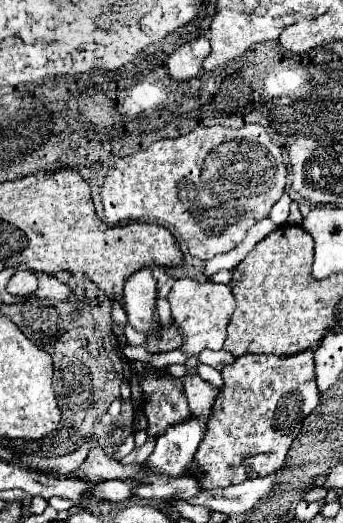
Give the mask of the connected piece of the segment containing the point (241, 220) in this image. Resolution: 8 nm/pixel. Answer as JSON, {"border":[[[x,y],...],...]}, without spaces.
{"border":[[[249,123],[239,129],[223,125],[201,125],[187,135],[175,139],[159,139],[149,149],[137,151],[129,163],[117,159],[101,187],[101,203],[109,225],[133,221],[157,221],[173,227],[185,241],[189,253],[199,259],[211,259],[217,253],[231,251],[239,245],[247,231],[261,219],[269,217],[271,207],[283,195],[287,185],[287,151],[279,149],[271,135],[259,123]]]}

